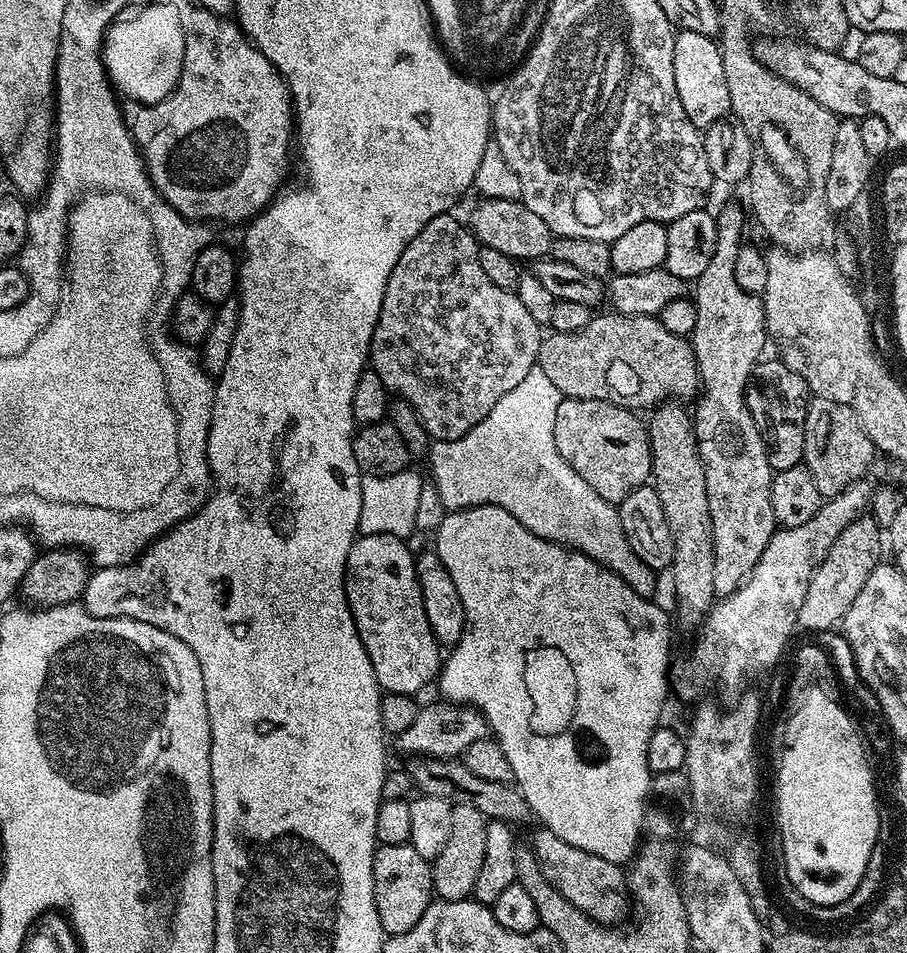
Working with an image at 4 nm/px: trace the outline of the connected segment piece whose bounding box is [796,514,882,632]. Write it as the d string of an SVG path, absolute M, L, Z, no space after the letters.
M861 514L857 520L850 522L842 534L830 546L826 558L814 570L810 578L810 586L806 586L806 602L802 602L802 610L798 610L797 625L808 632L824 632L841 623L850 610L854 598L858 598L866 578L882 562L880 556L880 528L868 517Z

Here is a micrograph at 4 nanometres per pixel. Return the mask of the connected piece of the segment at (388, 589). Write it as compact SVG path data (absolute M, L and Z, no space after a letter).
M390 534L357 535L344 563L344 589L358 638L362 638L366 654L370 654L370 666L374 666L381 689L385 693L416 696L431 680L433 683L439 677L442 646L434 638L430 622L426 622L426 606L422 606L422 590L416 573L416 556L404 544L407 543L401 537Z

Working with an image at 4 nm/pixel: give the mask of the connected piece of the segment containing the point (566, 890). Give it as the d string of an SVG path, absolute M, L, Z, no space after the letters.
M541 827L536 836L534 851L536 861L540 863L542 874L575 908L582 910L591 920L609 926L621 925L628 914L628 884L624 881L625 869L614 862L606 862L606 858L598 858L598 854L590 854L590 850L578 850L578 846L570 846L570 842L562 842L558 834Z

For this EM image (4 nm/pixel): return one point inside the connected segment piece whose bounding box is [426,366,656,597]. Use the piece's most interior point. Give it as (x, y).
(509, 460)

